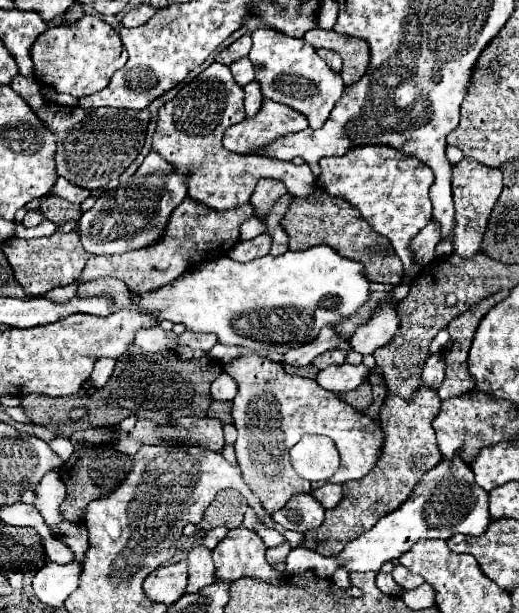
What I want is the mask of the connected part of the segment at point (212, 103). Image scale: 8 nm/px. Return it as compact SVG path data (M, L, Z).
M209 65L169 103L165 103L157 115L159 119L151 149L159 153L175 169L175 173L185 177L187 195L209 209L235 209L249 203L257 181L263 177L285 181L289 193L295 197L309 197L315 191L317 179L307 163L297 167L279 159L269 159L261 155L239 155L223 149L221 139L225 129L245 119L243 89L233 83L233 75L227 65Z

